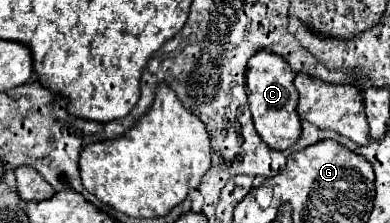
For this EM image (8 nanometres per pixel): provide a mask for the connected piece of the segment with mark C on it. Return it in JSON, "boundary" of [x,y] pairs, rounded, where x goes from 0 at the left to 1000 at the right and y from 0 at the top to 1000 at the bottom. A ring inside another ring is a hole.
{"boundary":[[[667,229],[662,247],[646,247],[636,274],[631,318],[631,426],[636,426],[636,480],[651,534],[651,570],[672,632],[713,677],[728,677],[749,659],[769,614],[769,525],[759,507],[764,471],[764,417],[754,390],[754,318],[733,283],[728,256],[713,256],[708,238]]]}

